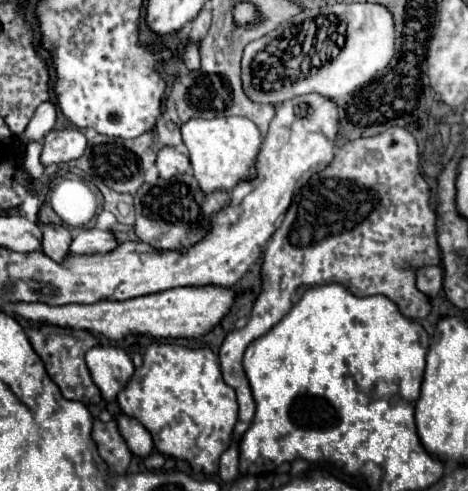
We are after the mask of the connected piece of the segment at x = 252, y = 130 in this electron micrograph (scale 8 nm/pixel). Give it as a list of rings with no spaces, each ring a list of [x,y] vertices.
[[[194,117],[182,125],[182,141],[188,147],[188,157],[190,157],[198,185],[202,187],[204,193],[210,193],[210,191],[218,191],[218,189],[230,191],[230,187],[234,187],[234,183],[238,183],[238,179],[246,179],[246,175],[250,175],[250,163],[254,163],[254,159],[258,155],[258,147],[262,145],[262,135],[260,135],[258,127],[246,117],[216,117],[216,119]]]

